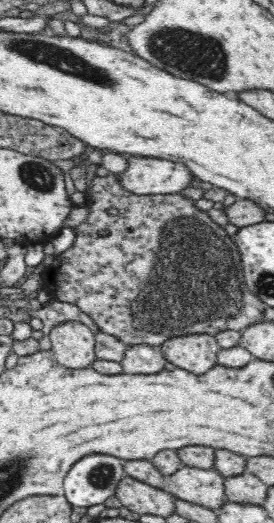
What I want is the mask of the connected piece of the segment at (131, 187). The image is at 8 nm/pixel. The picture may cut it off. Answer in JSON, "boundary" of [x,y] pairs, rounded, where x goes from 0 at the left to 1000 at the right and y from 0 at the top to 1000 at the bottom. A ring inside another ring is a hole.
{"boundary":[[[467,300],[467,321],[456,329],[434,333],[438,348],[449,359],[504,373],[624,373],[664,369],[664,363],[693,359],[719,352],[701,352],[701,329],[686,317],[657,310],[620,310],[588,302],[540,300]]]}

